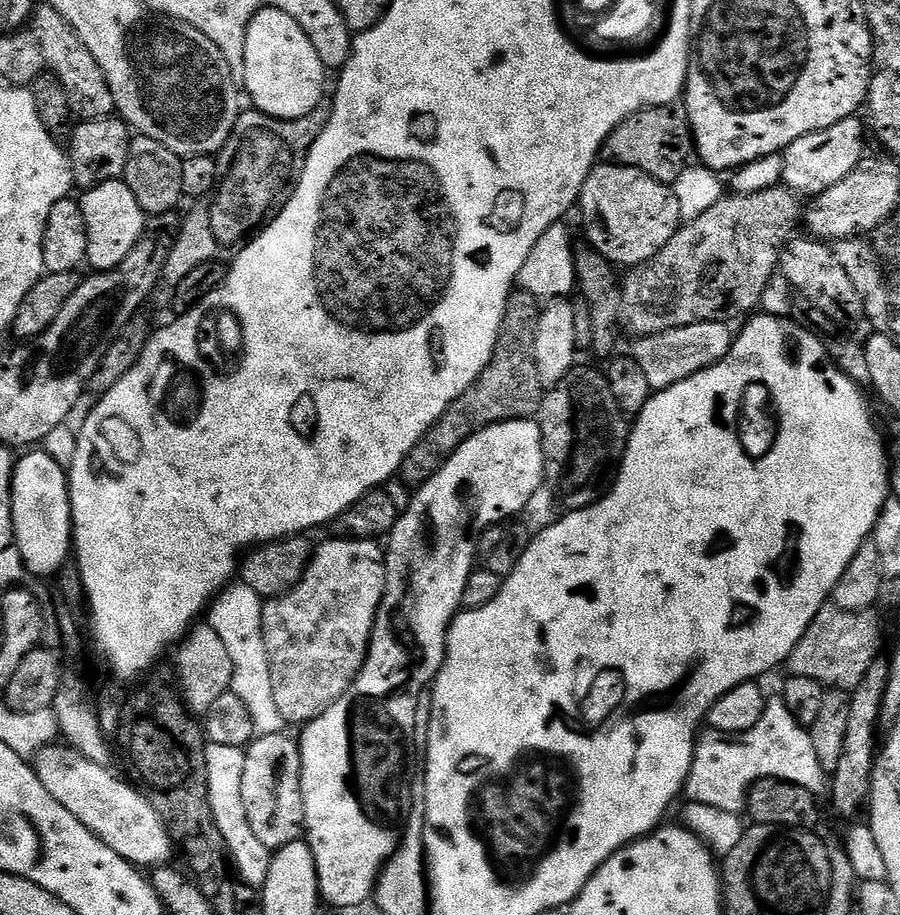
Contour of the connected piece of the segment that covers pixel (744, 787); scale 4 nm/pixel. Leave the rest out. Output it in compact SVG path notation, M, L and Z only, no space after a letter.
M769 699L764 705L758 726L732 735L707 734L696 741L696 753L690 774L684 783L683 795L691 803L718 806L740 814L748 803L748 792L759 780L775 778L802 786L817 794L826 788L826 774L814 754L812 734L796 720L783 699Z

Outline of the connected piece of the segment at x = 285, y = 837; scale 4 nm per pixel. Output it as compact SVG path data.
M284 732L256 736L248 745L244 757L246 766L242 766L242 806L246 806L250 830L254 830L262 846L269 850L301 839L305 831L299 743Z

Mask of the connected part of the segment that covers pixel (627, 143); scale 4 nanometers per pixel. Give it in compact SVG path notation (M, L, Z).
M676 106L638 110L608 135L602 156L609 164L642 170L642 174L650 174L650 178L658 182L675 185L679 176L688 169L694 156L688 115Z

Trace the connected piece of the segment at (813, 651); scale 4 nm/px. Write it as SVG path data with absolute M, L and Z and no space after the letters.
M825 606L812 619L806 634L798 638L798 646L788 656L787 671L793 676L812 678L825 689L837 688L851 693L862 682L866 670L878 659L880 620L875 611L851 612L835 606Z

